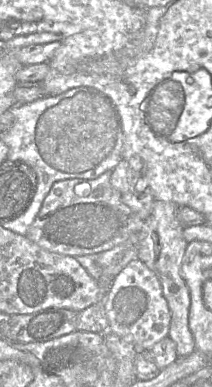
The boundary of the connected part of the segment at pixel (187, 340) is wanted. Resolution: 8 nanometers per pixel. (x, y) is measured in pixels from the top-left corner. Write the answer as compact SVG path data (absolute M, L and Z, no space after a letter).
M155 200L153 209L140 232L138 258L158 277L163 295L171 313L169 337L176 344L178 357L185 357L196 350L189 327L190 293L181 272L187 242L177 218L178 206L167 201Z

